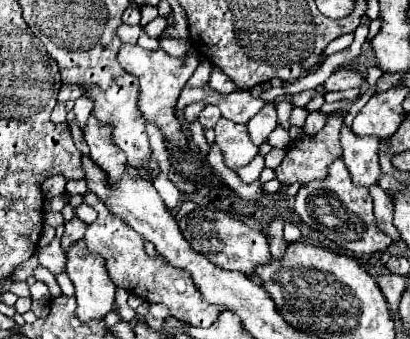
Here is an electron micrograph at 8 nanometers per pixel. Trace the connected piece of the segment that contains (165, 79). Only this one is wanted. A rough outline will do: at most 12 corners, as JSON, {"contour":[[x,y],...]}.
{"contour":[[122,45],[142,117],[170,151],[190,151],[176,101],[198,61]]}

